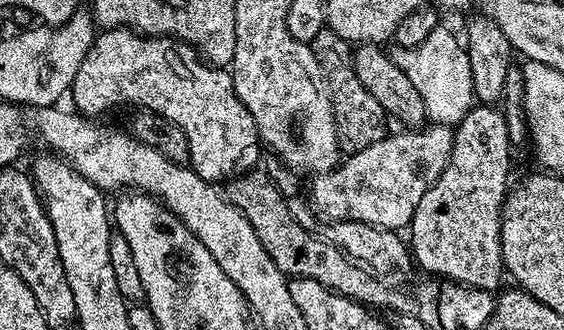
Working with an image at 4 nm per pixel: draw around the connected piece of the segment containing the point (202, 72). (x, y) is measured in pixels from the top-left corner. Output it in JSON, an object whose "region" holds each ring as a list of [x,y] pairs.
{"region":[[[130,28],[101,31],[90,50],[86,50],[86,58],[82,58],[82,66],[78,66],[78,74],[74,74],[71,100],[71,107],[85,118],[97,118],[119,104],[133,104],[136,110],[147,110],[168,119],[178,125],[186,136],[190,167],[209,182],[227,181],[237,174],[247,174],[259,165],[256,163],[260,160],[261,145],[258,143],[256,123],[250,110],[246,110],[236,96],[231,71],[205,62],[192,45],[173,40],[171,36],[146,36]]]}

